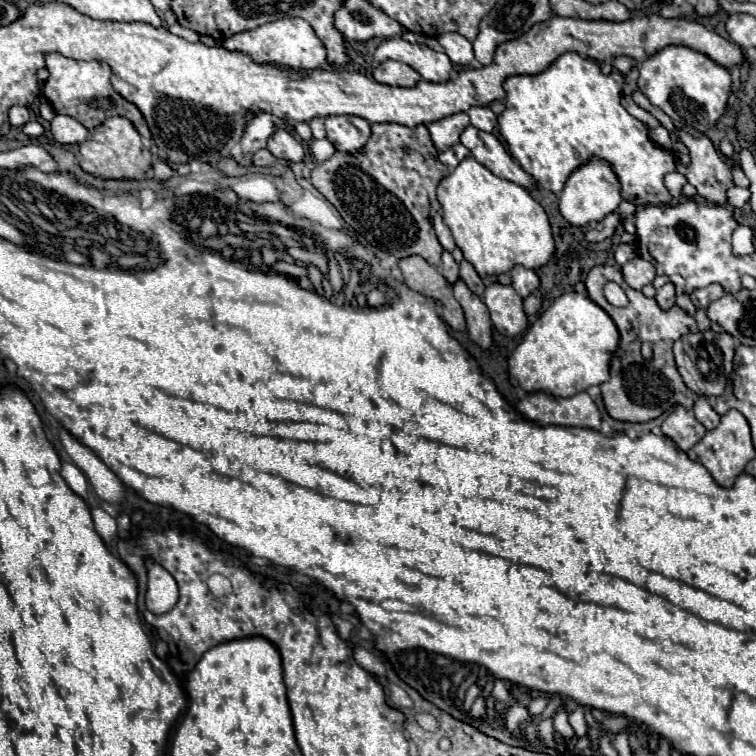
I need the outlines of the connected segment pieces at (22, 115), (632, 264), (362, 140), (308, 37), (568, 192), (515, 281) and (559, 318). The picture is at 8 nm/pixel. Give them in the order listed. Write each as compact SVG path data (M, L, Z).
M12 107L10 109L10 123L14 127L22 127L30 119L30 113L26 107Z
M636 257L632 261L628 261L624 267L622 267L622 273L624 273L624 281L632 287L632 289L642 289L644 285L652 283L654 277L656 277L656 267L642 259L642 257Z
M354 115L326 117L326 139L342 153L360 155L370 139L370 123Z
M278 19L272 23L266 23L258 29L244 31L240 35L234 35L226 39L224 49L238 51L244 55L250 55L256 63L272 63L282 69L320 69L326 65L326 47L316 37L314 29L304 19Z
M592 159L584 167L576 169L570 175L570 179L566 181L566 185L562 189L562 197L560 197L560 213L568 223L582 227L592 221L602 221L606 215L614 213L618 209L620 201L622 201L620 183L618 183L614 171L610 169L608 163L604 163L600 159Z
M516 265L516 267L510 271L510 275L512 275L512 287L514 287L514 291L516 291L520 297L528 297L528 295L534 293L534 291L538 289L538 285L540 285L538 275L536 275L532 269L526 269L526 267L522 267L522 265Z
M578 293L560 295L534 321L534 325L524 333L518 347L512 351L512 355L508 359L510 383L514 387L524 389L526 393L550 393L556 397L574 397L574 395L586 391L590 385L600 385L610 379L608 363L610 363L612 353L618 347L618 337L620 335L618 335L614 321L608 317L608 313L604 309L600 309L588 297L582 297Z

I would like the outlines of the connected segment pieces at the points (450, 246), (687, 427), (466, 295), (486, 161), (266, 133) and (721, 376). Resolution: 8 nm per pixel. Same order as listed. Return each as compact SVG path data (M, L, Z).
M436 213L434 215L434 219L432 219L432 225L434 225L434 229L436 229L436 235L438 235L438 241L440 241L440 245L446 249L446 251L454 251L454 239L452 239L452 233L450 233L450 229L446 227L446 223L442 221L442 215L440 213Z
M676 407L676 411L662 423L662 433L674 441L676 449L690 451L706 435L706 429L690 411Z
M464 281L454 283L454 297L462 305L468 325L470 339L480 345L482 349L488 349L492 345L492 323L488 315L488 307L484 305L482 297L474 295Z
M470 125L460 136L460 142L476 157L476 161L488 167L494 175L514 181L528 189L534 185L532 177L516 165L516 161L508 155L504 145L492 133L486 133L486 131L482 133L474 125Z
M256 113L252 115L252 121L248 123L244 137L242 137L242 157L240 157L240 165L242 167L250 167L254 153L258 149L266 149L268 139L278 131L278 127L272 121L272 115L268 113Z
M696 333L686 335L676 345L676 361L678 371L684 379L684 383L700 397L720 397L724 393L724 387L734 371L734 341L728 333Z

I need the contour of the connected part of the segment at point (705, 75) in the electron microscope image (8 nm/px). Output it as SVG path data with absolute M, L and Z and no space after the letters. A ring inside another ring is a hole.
M668 45L640 63L638 89L650 99L652 105L660 107L674 123L692 127L696 131L712 129L726 113L728 97L732 93L730 71L714 63L708 55L682 45Z

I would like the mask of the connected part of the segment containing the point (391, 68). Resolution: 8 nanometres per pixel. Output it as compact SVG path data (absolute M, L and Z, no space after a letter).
M388 59L374 69L374 79L378 83L394 85L394 87L414 87L420 81L420 75L406 63Z

